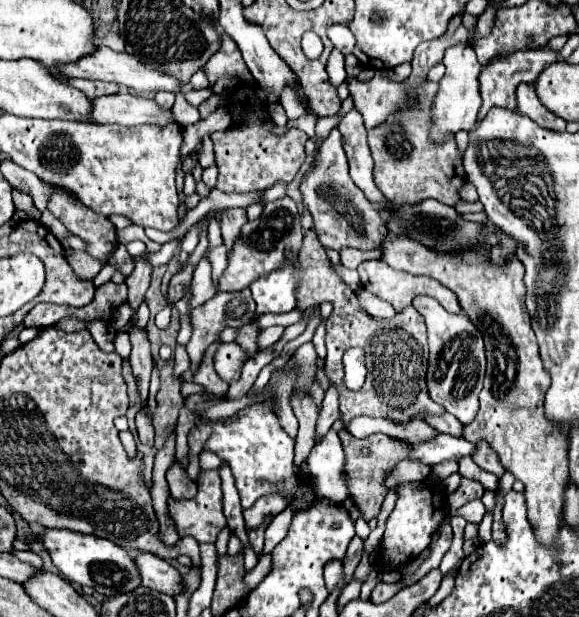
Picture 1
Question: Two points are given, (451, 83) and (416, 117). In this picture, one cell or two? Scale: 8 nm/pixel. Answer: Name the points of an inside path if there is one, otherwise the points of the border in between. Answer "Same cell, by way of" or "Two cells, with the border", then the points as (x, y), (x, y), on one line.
Two cells, with the border (439, 83), (439, 90), (436, 97), (433, 97), (433, 128), (429, 131), (429, 137), (439, 144), (445, 140), (445, 137), (454, 135)

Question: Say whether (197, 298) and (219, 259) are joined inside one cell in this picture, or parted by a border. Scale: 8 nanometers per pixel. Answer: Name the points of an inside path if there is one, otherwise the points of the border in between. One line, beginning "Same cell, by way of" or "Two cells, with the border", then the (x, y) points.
Two cells, with the border (207, 255), (209, 261), (211, 262), (211, 277), (213, 283), (215, 284), (215, 287), (218, 288)

